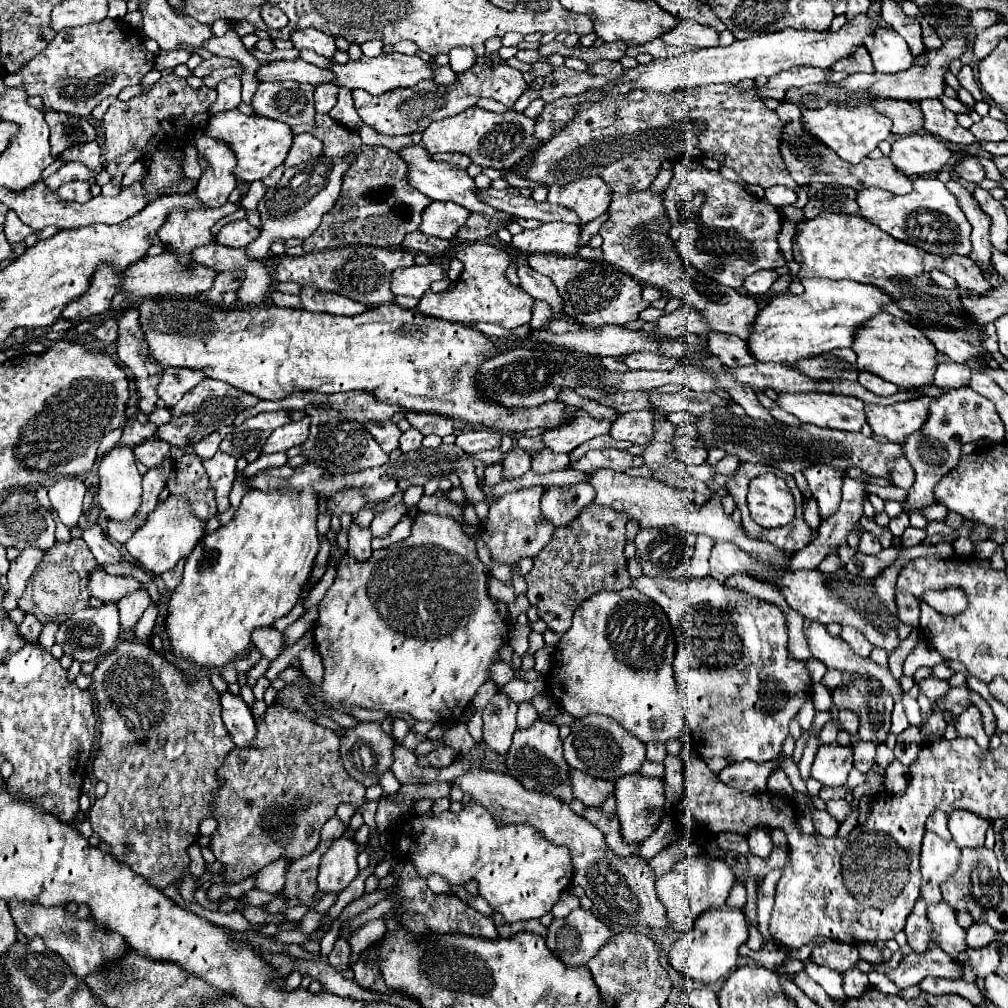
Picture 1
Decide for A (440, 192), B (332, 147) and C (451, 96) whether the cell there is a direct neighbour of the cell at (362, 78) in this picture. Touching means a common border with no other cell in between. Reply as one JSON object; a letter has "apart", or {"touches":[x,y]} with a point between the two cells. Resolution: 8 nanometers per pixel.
{"A":"apart","B":"apart","C":{"touches":[392,90]}}

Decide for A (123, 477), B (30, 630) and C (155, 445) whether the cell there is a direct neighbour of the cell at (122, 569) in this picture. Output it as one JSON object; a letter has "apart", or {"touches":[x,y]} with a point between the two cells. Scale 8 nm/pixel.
{"A":"apart","B":"apart","C":"apart"}

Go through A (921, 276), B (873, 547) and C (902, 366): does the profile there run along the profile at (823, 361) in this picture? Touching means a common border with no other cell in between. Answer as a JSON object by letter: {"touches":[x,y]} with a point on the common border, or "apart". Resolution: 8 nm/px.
{"A":"apart","B":"apart","C":{"touches":[855,359]}}

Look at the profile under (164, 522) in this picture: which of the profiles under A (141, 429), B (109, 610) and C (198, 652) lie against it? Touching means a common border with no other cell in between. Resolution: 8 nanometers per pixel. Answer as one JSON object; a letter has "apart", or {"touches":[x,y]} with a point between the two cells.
{"A":"apart","B":"apart","C":{"touches":[195,547]}}

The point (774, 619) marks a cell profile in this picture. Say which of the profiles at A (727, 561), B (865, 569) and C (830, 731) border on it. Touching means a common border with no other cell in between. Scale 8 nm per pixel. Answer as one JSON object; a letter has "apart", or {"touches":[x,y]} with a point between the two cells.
{"A":{"touches":[715,579]},"B":"apart","C":"apart"}

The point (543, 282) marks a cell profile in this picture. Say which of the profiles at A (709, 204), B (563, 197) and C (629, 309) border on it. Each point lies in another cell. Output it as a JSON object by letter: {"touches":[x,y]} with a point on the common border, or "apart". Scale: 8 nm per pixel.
{"A":"apart","B":"apart","C":{"touches":[551,280]}}

